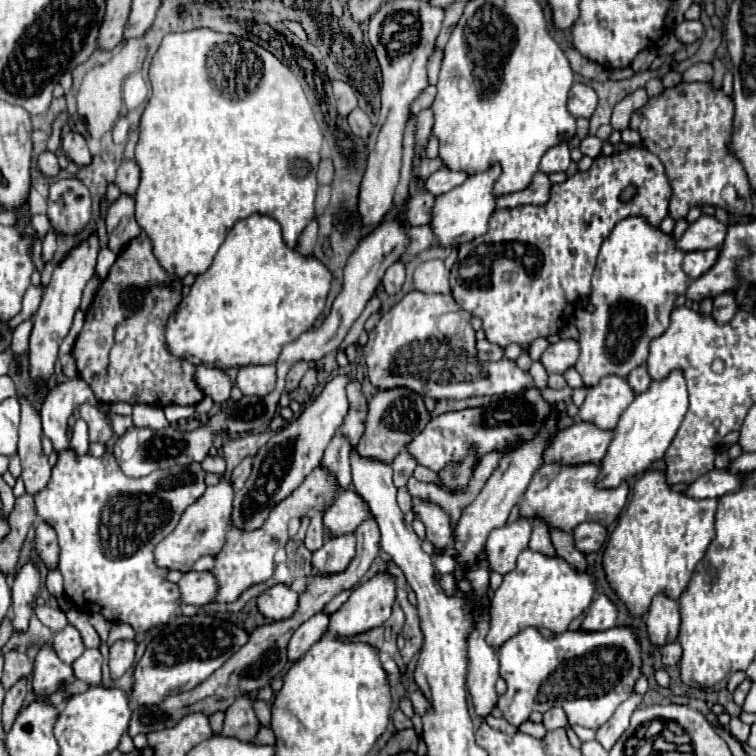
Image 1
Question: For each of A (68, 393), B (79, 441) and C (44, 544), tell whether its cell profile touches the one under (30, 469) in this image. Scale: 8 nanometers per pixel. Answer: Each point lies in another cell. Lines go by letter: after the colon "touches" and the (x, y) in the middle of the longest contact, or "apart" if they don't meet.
A: touches (40, 422)
B: apart
C: apart

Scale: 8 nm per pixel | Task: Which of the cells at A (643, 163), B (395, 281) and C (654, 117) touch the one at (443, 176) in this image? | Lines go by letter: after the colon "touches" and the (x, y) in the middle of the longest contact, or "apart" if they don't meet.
A: apart
B: apart
C: apart

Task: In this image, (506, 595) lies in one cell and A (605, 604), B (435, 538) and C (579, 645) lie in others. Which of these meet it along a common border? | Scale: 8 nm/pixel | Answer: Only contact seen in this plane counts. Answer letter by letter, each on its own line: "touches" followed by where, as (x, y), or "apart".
A: touches (591, 602)
B: apart
C: touches (537, 630)

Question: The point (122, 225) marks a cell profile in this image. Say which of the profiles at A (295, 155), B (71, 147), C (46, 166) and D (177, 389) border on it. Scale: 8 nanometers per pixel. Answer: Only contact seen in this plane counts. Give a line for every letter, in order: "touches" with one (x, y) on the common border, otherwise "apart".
A: touches (134, 214)
B: apart
C: apart
D: touches (129, 242)

